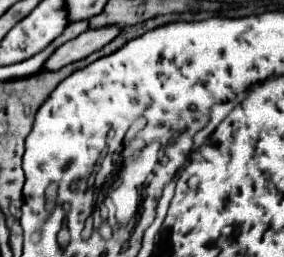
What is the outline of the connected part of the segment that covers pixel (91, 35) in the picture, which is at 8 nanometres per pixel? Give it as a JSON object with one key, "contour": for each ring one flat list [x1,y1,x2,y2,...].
{"contour":[[102,27,102,29,88,29,82,35,78,35,72,41,66,41,62,47,58,47,48,61,42,65,44,71,58,71,64,65,70,65,74,61,80,61,88,57,90,53,102,49,106,43,110,43,120,33,118,27]]}

